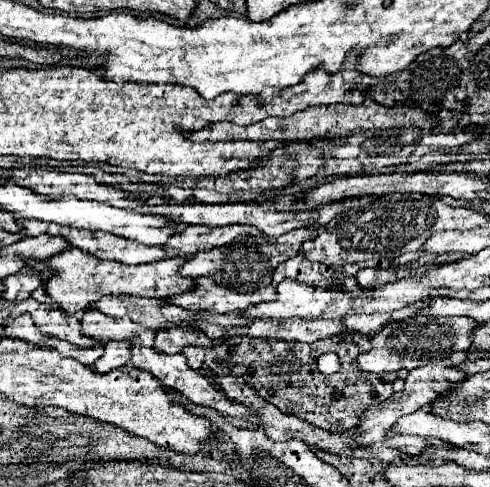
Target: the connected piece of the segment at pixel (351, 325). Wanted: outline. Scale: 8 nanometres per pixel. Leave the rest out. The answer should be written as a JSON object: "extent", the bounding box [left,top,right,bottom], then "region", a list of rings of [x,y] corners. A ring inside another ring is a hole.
{"extent":[343,314,383,334],"region":[[[361,314],[361,316],[345,316],[343,322],[347,324],[349,330],[355,330],[359,334],[375,334],[377,330],[381,330],[381,322],[383,316],[381,314]]]}

